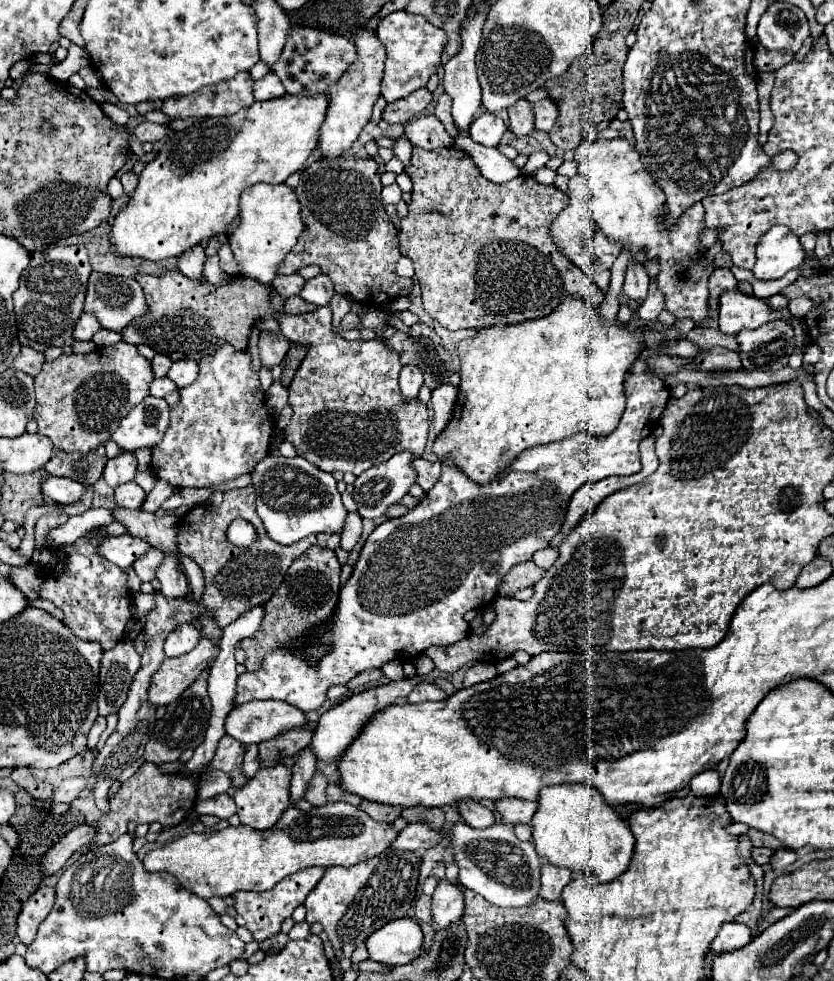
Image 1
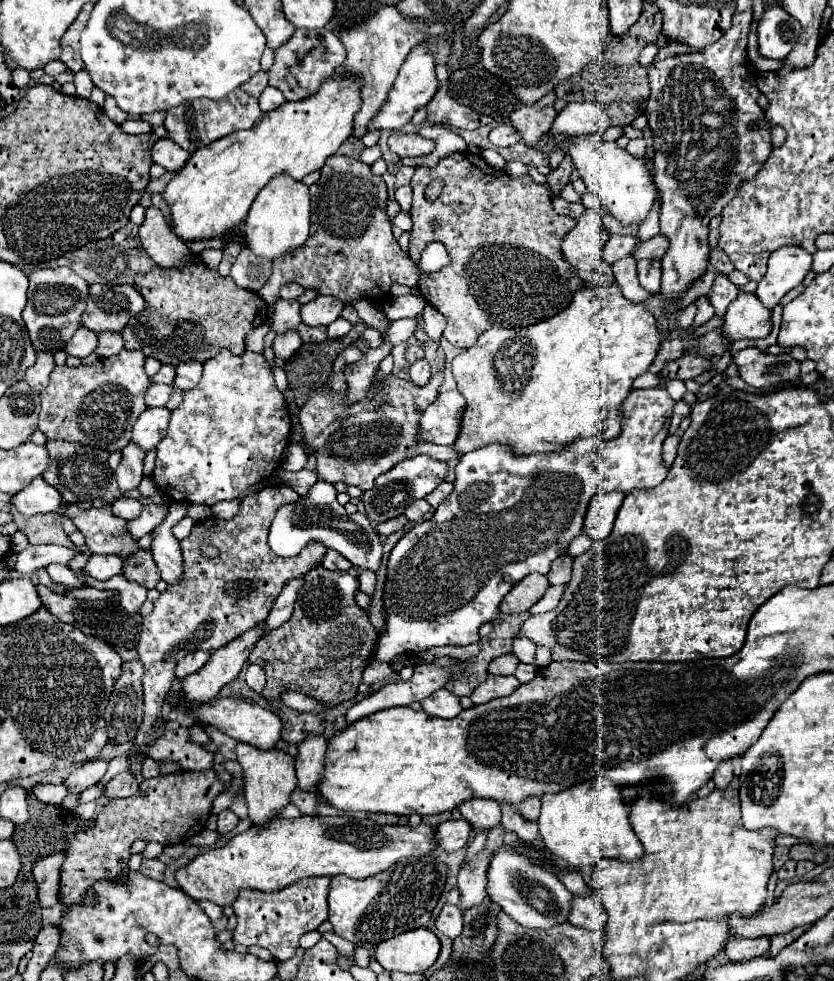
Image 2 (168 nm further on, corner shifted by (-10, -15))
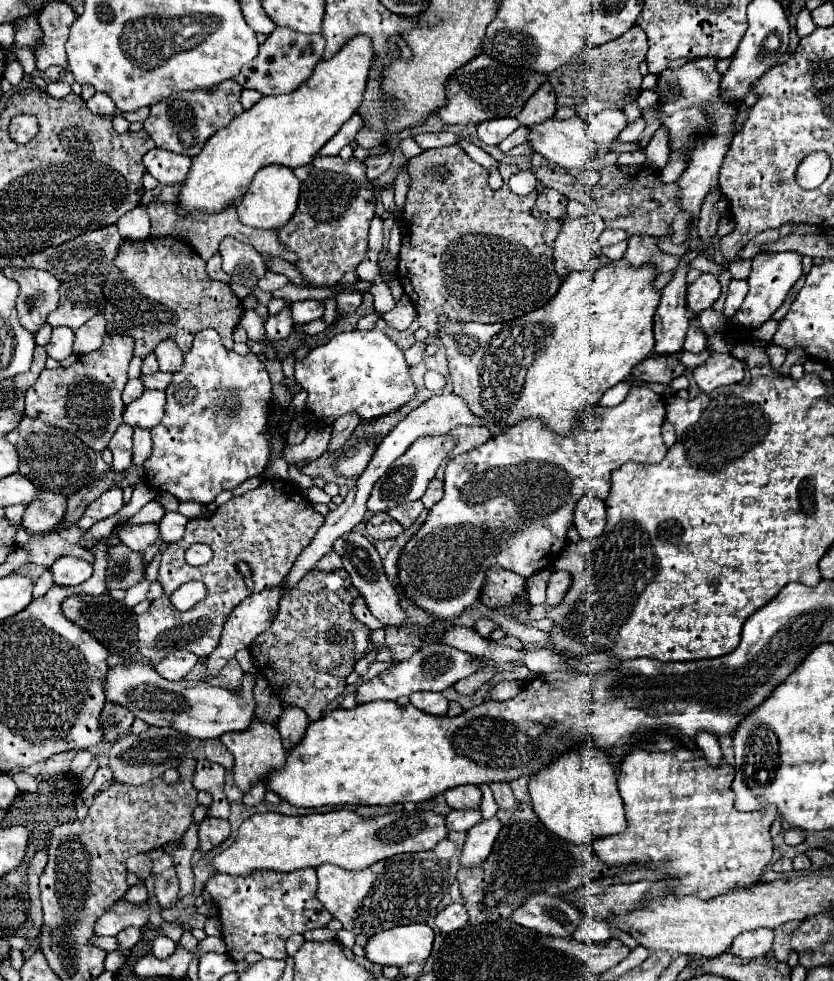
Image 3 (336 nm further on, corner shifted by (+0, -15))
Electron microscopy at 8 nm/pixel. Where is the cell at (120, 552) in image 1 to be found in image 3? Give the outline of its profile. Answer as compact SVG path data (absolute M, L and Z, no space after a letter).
M66 556L66 558L58 558L50 566L50 572L54 586L76 586L92 576L92 566L86 560Z

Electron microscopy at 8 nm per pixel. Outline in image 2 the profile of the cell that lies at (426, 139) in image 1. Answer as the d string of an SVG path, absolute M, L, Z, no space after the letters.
M396 132L388 138L388 146L398 156L424 156L434 150L434 140L422 138L420 134L402 134Z

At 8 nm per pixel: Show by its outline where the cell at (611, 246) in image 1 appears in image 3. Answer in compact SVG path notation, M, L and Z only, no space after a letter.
M606 228L606 230L600 234L598 242L600 242L600 246L610 246L610 244L622 242L622 240L626 240L626 238L628 238L628 234L626 234L624 230L610 230L610 228Z

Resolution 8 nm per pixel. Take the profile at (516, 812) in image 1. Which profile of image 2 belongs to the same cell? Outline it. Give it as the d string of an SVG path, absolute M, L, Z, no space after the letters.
M530 798L530 800L522 802L522 804L518 804L518 812L520 812L520 816L522 816L524 820L528 820L528 822L538 820L538 814L540 814L540 800L538 800L538 798Z

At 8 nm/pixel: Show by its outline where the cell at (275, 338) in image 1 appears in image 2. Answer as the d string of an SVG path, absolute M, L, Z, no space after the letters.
M284 332L284 334L276 334L276 338L274 338L274 346L272 346L272 350L274 350L274 354L276 354L276 358L280 358L280 360L290 360L294 354L296 354L296 350L302 346L302 338L300 338L300 334L298 332Z

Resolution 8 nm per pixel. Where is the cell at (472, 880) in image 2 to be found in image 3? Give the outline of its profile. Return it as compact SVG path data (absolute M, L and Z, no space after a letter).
M498 816L480 820L476 826L472 826L466 832L466 844L460 858L462 866L478 866L482 858L488 858L500 828L502 828L502 822L498 820Z

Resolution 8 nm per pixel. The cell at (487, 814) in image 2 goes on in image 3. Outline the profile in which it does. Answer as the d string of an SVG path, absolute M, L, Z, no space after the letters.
M468 786L464 788L452 788L452 792L444 792L444 798L450 808L454 810L464 810L464 808L478 808L482 800L482 792L478 786Z

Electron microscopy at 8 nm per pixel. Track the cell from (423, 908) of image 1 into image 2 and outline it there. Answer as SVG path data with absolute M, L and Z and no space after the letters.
M444 904L440 916L436 918L436 928L448 938L456 938L462 932L462 914L454 904Z

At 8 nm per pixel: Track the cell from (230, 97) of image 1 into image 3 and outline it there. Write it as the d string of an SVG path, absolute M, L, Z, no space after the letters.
M224 80L224 84L220 84L220 88L212 88L212 92L176 92L168 96L168 100L160 100L150 106L150 116L144 120L144 130L150 134L158 148L186 154L192 158L200 154L202 146L214 132L228 126L232 118L244 112L240 104L240 92L242 88L236 80Z

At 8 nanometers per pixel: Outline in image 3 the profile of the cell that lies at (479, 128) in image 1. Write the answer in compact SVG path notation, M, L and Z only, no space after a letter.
M496 118L478 124L478 138L484 144L500 144L506 136L510 136L520 122L516 118Z

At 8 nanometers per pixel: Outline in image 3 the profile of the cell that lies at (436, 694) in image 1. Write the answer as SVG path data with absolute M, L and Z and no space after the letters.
M416 692L410 696L410 704L434 716L444 716L448 710L448 700L440 692Z

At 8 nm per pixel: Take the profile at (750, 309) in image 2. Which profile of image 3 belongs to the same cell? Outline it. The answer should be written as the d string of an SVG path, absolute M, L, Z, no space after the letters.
M734 278L730 280L728 296L726 296L726 302L724 302L724 316L726 318L732 318L736 314L736 310L740 308L740 304L746 298L746 292L748 292L748 282L746 280L734 280Z

